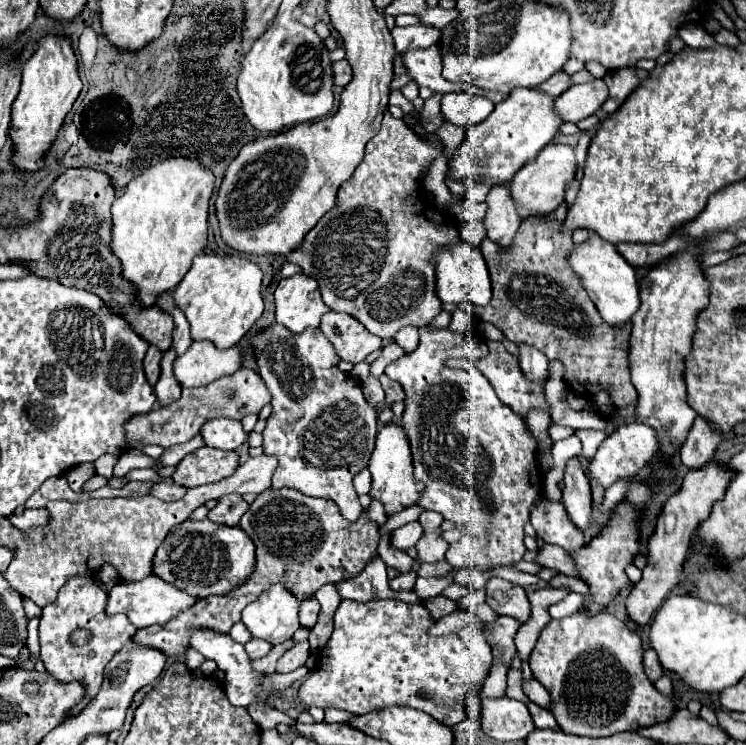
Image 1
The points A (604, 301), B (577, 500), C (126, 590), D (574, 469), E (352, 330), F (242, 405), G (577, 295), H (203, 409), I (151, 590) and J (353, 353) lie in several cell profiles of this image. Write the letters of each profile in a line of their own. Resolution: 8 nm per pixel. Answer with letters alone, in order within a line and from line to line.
A
B D
C I
E J
F H
G

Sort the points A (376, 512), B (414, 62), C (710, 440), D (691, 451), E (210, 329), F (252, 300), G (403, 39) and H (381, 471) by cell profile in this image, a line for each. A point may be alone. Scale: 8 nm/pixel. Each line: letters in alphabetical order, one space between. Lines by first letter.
A
B
C D
E F
G
H

